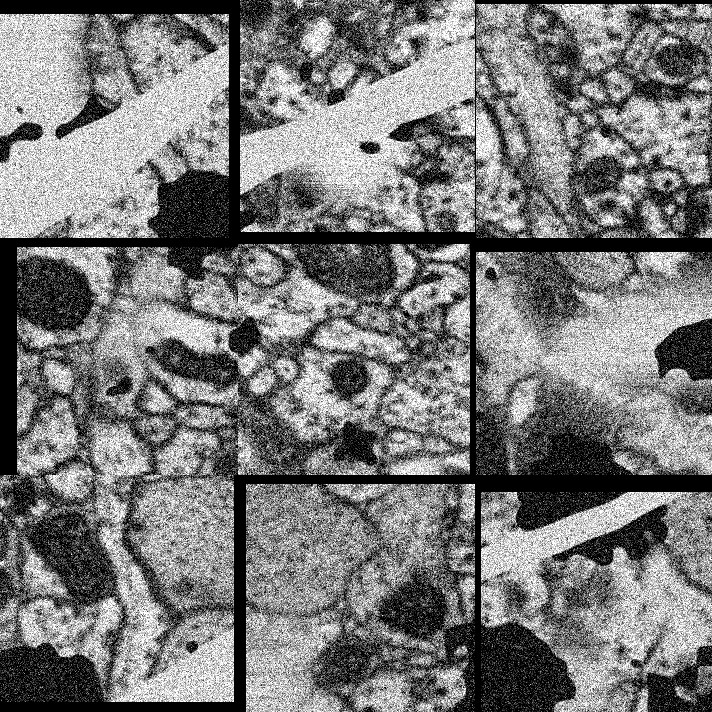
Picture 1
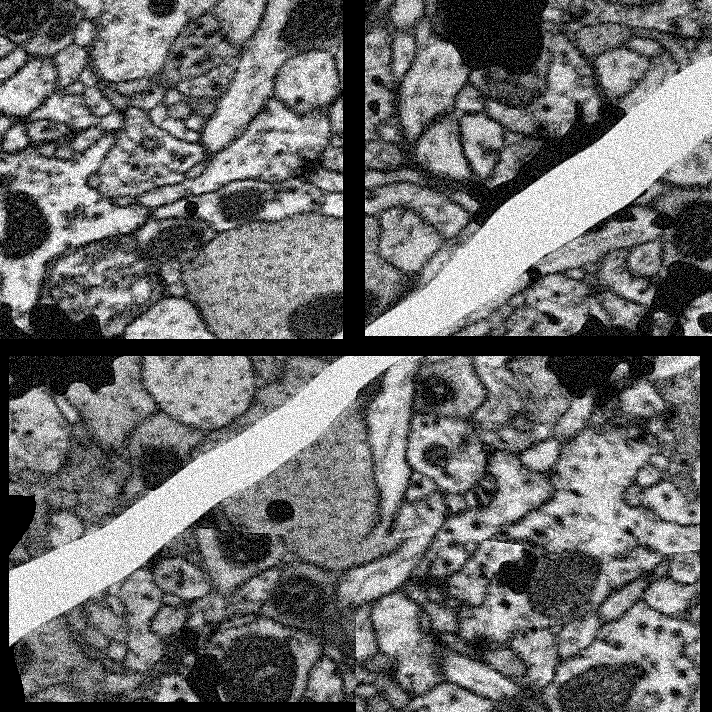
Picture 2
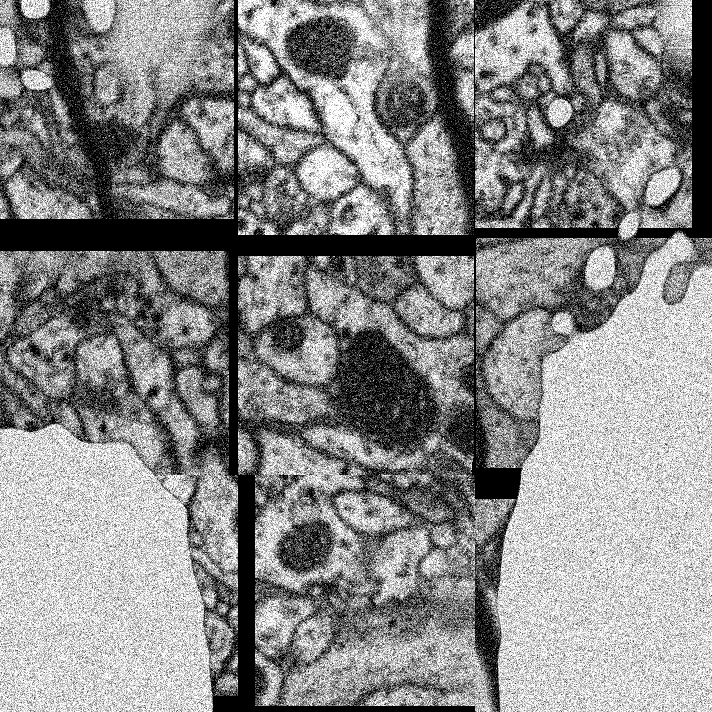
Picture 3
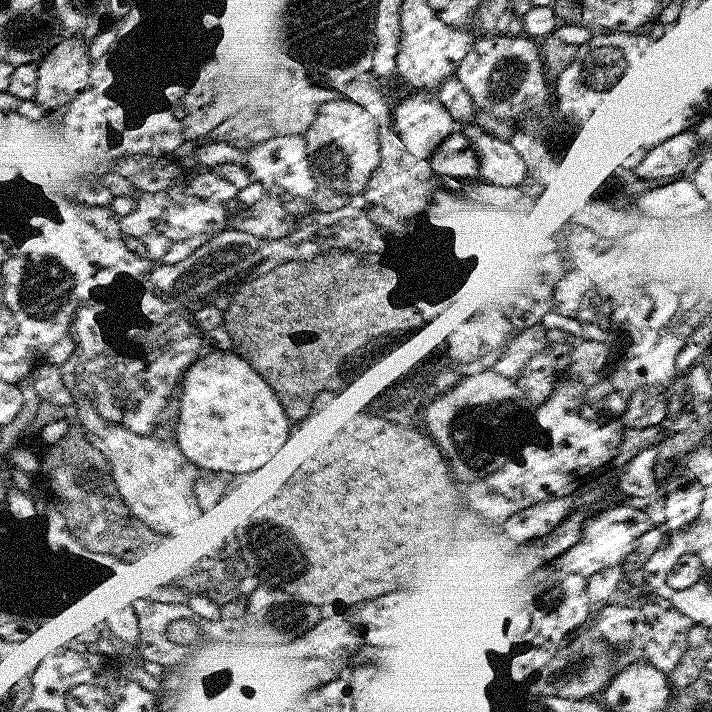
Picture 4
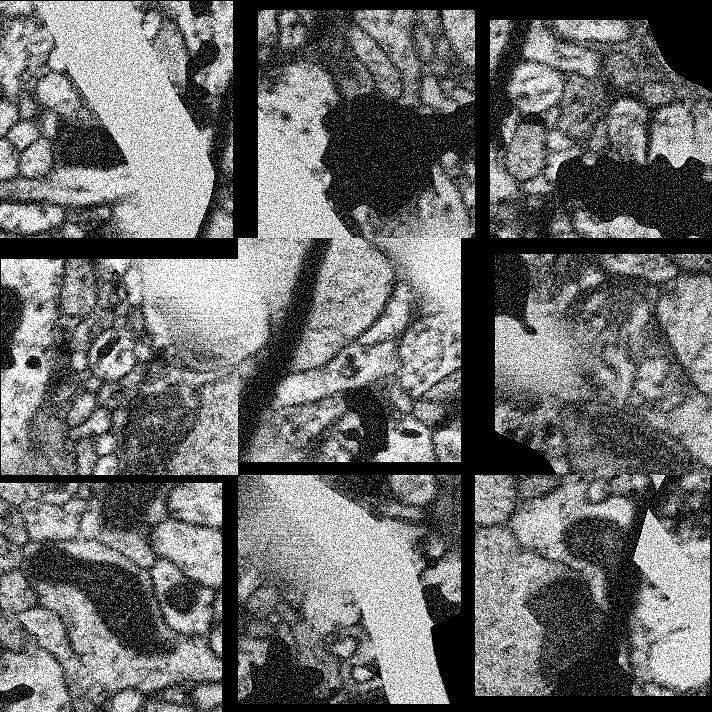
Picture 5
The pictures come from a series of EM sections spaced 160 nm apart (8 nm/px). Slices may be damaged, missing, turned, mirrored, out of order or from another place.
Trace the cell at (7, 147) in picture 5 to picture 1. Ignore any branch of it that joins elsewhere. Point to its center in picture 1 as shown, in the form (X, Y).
(67, 477)

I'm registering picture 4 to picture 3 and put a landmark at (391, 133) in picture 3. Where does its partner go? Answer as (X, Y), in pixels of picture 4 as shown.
(322, 626)

